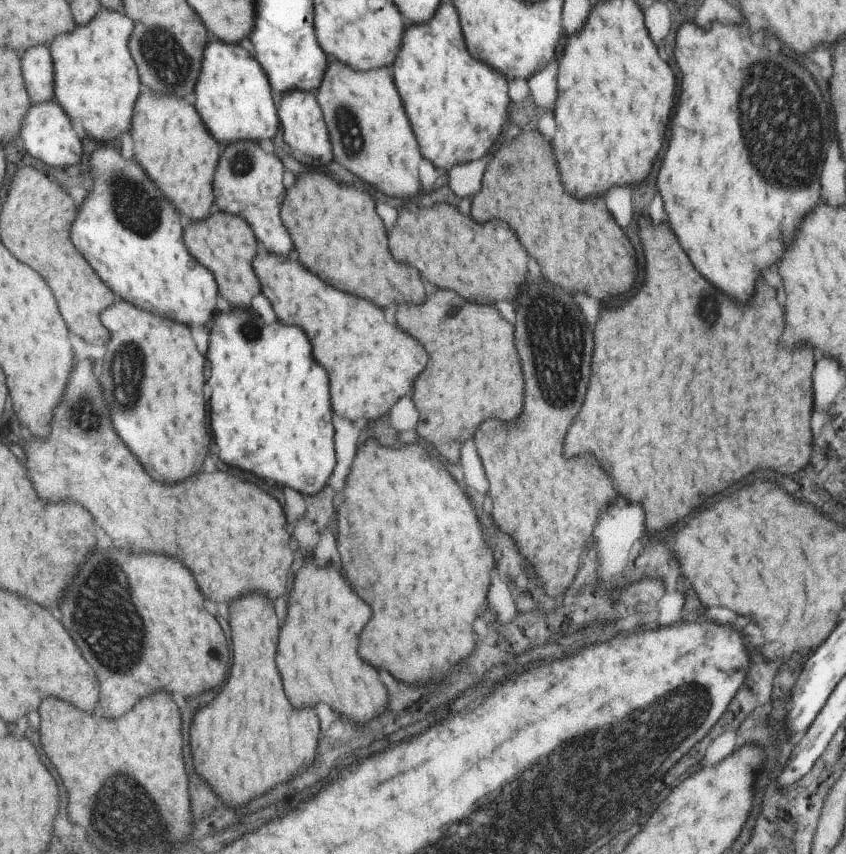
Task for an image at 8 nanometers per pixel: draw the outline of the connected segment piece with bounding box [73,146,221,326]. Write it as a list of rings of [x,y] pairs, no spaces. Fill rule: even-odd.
[[[97,148],[92,154],[94,168],[93,194],[82,204],[79,219],[73,226],[73,239],[100,277],[115,291],[118,298],[136,302],[144,310],[184,322],[190,326],[206,326],[214,320],[218,312],[220,286],[210,267],[204,266],[188,247],[184,238],[182,214],[164,196],[158,184],[146,174],[146,170],[136,160],[126,160],[116,148]]]

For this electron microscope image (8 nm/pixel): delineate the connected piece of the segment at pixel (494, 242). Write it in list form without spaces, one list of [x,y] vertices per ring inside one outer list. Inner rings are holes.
[[[440,204],[434,210],[424,210],[424,216],[430,216],[434,226],[420,228],[418,214],[402,212],[398,224],[390,228],[392,254],[396,254],[398,262],[406,262],[420,270],[424,280],[438,288],[456,290],[456,294],[468,298],[468,302],[496,304],[518,296],[522,284],[526,284],[528,254],[508,224],[492,220],[480,226],[446,204]],[[454,280],[460,284],[454,284]]]

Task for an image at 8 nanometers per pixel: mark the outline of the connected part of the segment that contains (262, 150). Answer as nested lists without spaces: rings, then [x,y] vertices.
[[[254,140],[227,144],[223,157],[220,158],[215,188],[218,207],[224,212],[244,216],[255,228],[256,236],[267,250],[280,256],[290,256],[294,252],[294,238],[280,216],[288,190],[286,168],[271,146]]]

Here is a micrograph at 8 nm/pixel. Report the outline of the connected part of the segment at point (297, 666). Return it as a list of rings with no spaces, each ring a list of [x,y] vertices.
[[[308,566],[308,570],[300,574],[300,582],[296,582],[294,596],[294,608],[290,610],[290,620],[284,628],[284,638],[280,642],[280,670],[284,670],[284,686],[288,690],[288,696],[292,698],[292,704],[296,708],[308,708],[318,706],[320,702],[330,702],[336,712],[340,708],[342,716],[368,724],[374,716],[380,716],[388,708],[388,692],[378,672],[366,662],[362,662],[362,658],[358,656],[358,636],[370,622],[370,608],[350,590],[348,580],[334,568],[320,570],[316,566]]]

